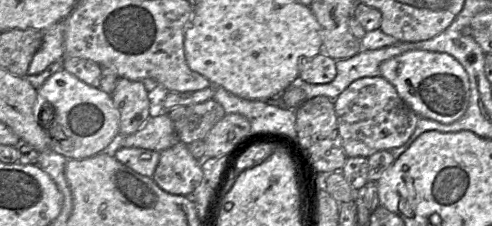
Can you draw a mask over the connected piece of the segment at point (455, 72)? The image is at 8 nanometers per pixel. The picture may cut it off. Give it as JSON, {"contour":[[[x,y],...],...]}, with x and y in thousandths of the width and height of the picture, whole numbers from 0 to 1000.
{"contour":[[[835,221],[776,274],[772,336],[803,385],[819,447],[854,518],[915,549],[933,531],[951,478],[953,341],[937,279],[915,239]]]}

